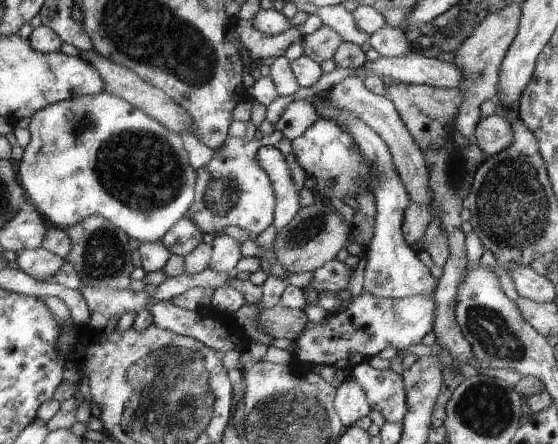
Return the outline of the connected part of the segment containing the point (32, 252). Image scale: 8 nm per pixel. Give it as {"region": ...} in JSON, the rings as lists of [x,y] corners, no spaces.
{"region":[[[37,248],[20,249],[16,262],[19,265],[18,270],[24,271],[36,281],[48,283],[48,279],[60,271],[65,260],[44,248]]]}

